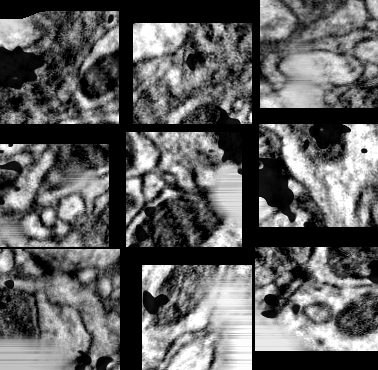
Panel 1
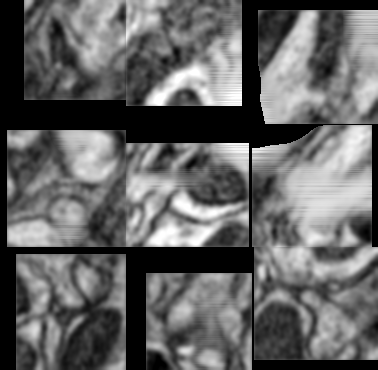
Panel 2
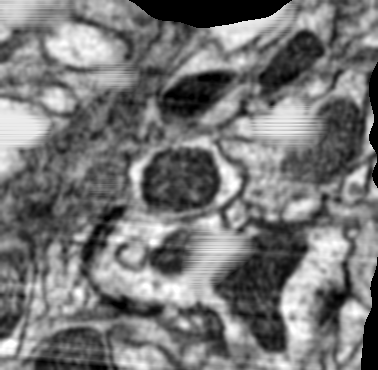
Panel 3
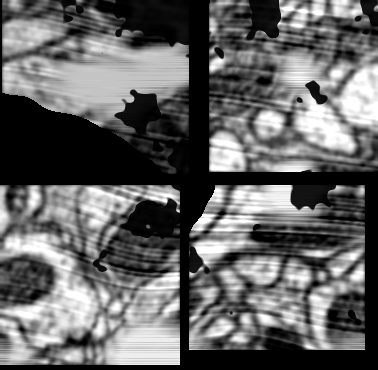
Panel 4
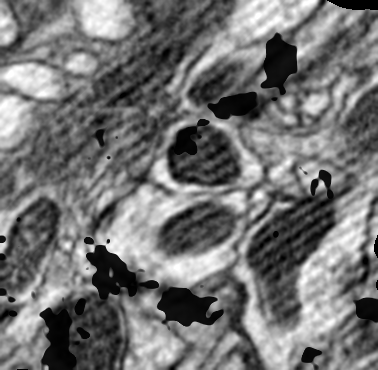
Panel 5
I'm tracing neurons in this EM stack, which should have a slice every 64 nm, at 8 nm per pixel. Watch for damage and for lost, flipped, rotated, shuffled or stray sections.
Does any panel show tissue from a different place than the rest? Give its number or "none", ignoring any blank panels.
none

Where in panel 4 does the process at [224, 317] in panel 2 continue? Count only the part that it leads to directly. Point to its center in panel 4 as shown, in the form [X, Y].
[14, 3]

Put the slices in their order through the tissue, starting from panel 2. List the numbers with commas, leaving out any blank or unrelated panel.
2, 4, 5, 1, 3

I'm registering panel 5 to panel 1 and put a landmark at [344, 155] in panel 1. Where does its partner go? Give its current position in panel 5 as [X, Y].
[297, 325]

